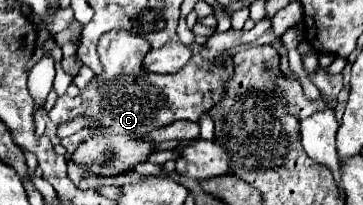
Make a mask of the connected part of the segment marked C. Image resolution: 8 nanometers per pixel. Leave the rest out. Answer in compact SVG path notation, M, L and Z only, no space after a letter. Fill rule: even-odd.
M260 20L250 32L214 32L204 48L194 54L188 64L176 74L146 72L142 60L150 50L148 40L144 40L140 34L134 36L124 28L110 30L98 42L98 56L104 68L100 78L90 80L76 98L70 98L66 94L60 96L48 116L54 124L64 124L80 116L96 120L96 128L100 128L102 134L96 134L94 138L90 138L90 144L84 144L84 156L78 158L76 164L90 166L90 176L128 174L140 162L146 162L154 152L154 144L148 140L148 132L168 126L174 120L198 122L200 116L224 96L224 84L232 78L234 72L230 52L250 40L256 40L268 28L270 20Z

